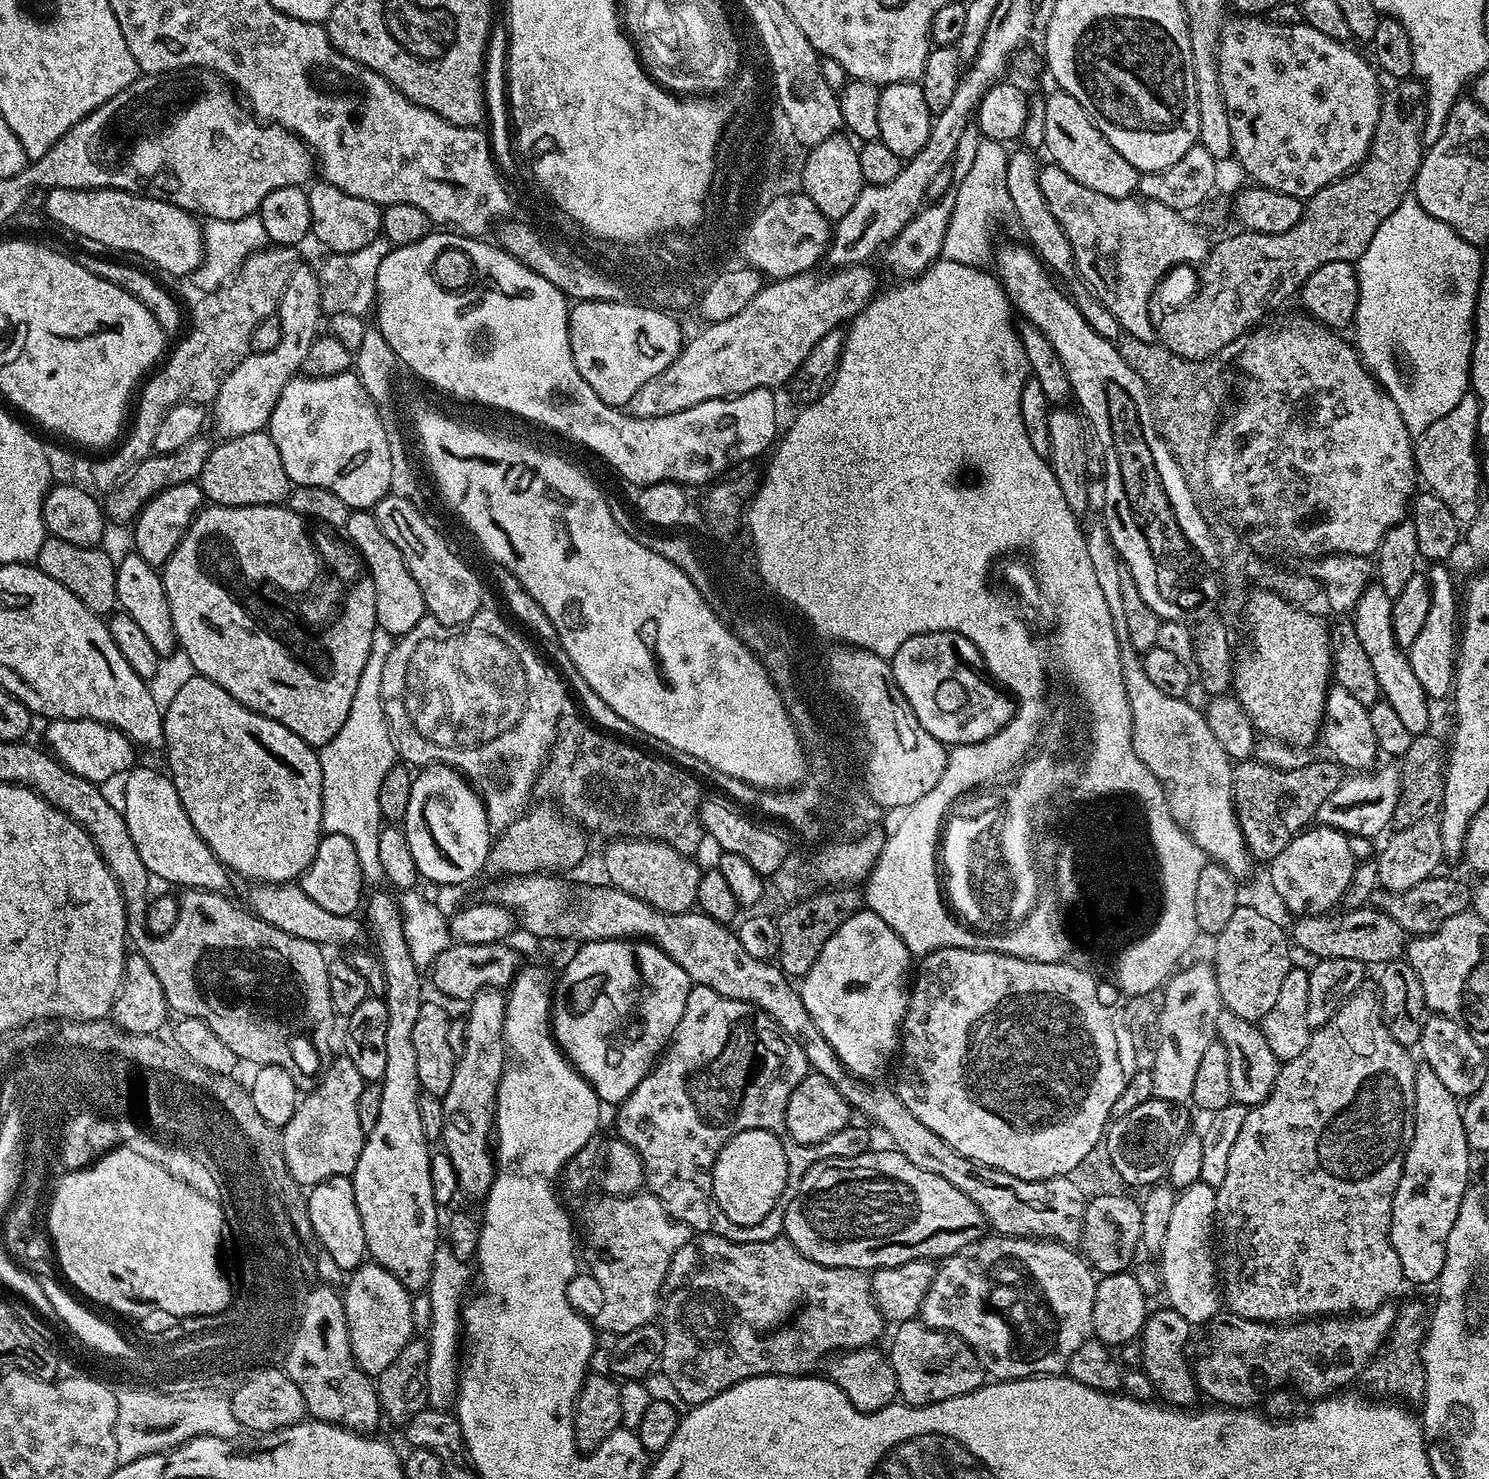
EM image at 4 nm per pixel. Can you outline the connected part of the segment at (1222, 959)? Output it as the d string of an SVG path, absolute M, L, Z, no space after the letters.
M1238 906L1230 922L1226 922L1224 929L1214 938L1214 944L1214 967L1221 1005L1238 1018L1260 1021L1263 1016L1270 1014L1278 998L1278 990L1282 990L1282 981L1294 964L1294 960L1288 957L1290 940L1285 929L1270 922L1258 910Z

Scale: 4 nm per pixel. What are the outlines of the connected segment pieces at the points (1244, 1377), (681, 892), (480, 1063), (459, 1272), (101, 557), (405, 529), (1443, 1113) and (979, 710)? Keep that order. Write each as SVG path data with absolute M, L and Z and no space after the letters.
M1391 1303L1363 1314L1330 1316L1321 1320L1301 1318L1295 1322L1247 1320L1230 1311L1221 1310L1217 1316L1210 1317L1197 1332L1195 1329L1191 1333L1186 1345L1188 1364L1192 1368L1192 1377L1196 1379L1197 1389L1212 1399L1209 1401L1220 1406L1248 1410L1259 1405L1273 1390L1288 1385L1300 1396L1323 1398L1347 1389L1351 1385L1348 1383L1363 1373L1369 1360L1385 1347L1395 1320L1396 1308Z
M616 838L604 848L604 872L607 883L633 895L649 906L664 912L687 912L696 903L696 891L700 881L701 865L695 864L691 855L674 850L660 840L641 840L639 838Z
M484 988L467 1001L468 1016L463 1017L466 1030L466 1050L456 1057L454 1079L450 1081L450 1090L442 1098L442 1128L440 1140L443 1151L447 1152L454 1170L458 1174L459 1195L469 1196L476 1202L483 1201L494 1182L496 1161L494 1159L494 1125L496 1122L496 1095L500 1079L506 1067L506 1049L504 1047L504 1006L506 996L501 989Z
M446 1246L437 1247L432 1263L432 1277L428 1283L426 1293L430 1298L433 1310L433 1322L426 1333L428 1341L428 1403L431 1407L447 1409L456 1399L458 1391L458 1364L456 1355L462 1352L462 1320L458 1315L460 1295L464 1292L464 1283L468 1280L469 1265L463 1260L454 1258L454 1250Z
M48 536L42 542L42 550L38 550L34 563L46 574L50 574L54 582L66 586L66 590L70 590L70 594L74 594L74 598L78 598L78 602L86 606L86 610L104 618L115 613L118 608L116 602L117 561L111 560L102 549L103 547L100 546L91 548L78 546L74 542L62 542L62 538L57 536Z
M391 494L383 496L376 504L374 515L382 534L398 546L410 574L414 574L414 582L418 582L418 590L422 590L422 598L427 615L438 618L438 622L445 624L448 620L457 620L460 624L470 622L485 607L484 604L484 584L480 581L480 576L436 533L436 528L419 512L414 506L415 503L406 497L396 497Z
M1421 1063L1416 1069L1414 1098L1414 1134L1392 1203L1392 1245L1394 1254L1398 1254L1398 1262L1402 1262L1402 1274L1409 1285L1435 1285L1446 1262L1446 1240L1450 1238L1454 1218L1458 1218L1458 1206L1462 1206L1464 1193L1470 1188L1470 1149L1464 1133L1461 1101L1446 1090L1438 1074L1434 1074L1426 1063Z
M923 632L914 638L910 638L906 642L902 642L902 646L898 646L896 653L891 656L890 663L892 665L892 673L896 679L897 686L902 690L902 694L906 698L908 707L914 710L914 714L918 718L918 722L922 722L922 726L929 732L935 740L940 740L945 746L955 746L958 744L977 744L986 738L990 738L994 734L998 734L998 730L1002 730L1012 721L1013 716L1016 714L1017 705L1014 703L1013 697L1009 695L1005 689L997 686L987 675L975 672L968 664L963 664L964 659L976 660L978 656L978 649L974 647L966 636L958 634L957 632Z

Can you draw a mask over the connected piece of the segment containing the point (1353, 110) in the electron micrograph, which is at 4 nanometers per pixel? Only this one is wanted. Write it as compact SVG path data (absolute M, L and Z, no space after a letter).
M1258 16L1235 19L1225 19L1219 25L1218 55L1216 57L1218 82L1222 86L1222 98L1226 102L1226 110L1230 118L1230 134L1234 138L1234 146L1232 147L1234 156L1257 185L1273 188L1275 192L1290 194L1291 196L1301 198L1312 196L1328 184L1334 183L1338 177L1345 176L1352 169L1358 167L1363 162L1364 157L1367 156L1380 117L1380 105L1382 103L1381 77L1378 75L1377 69L1367 59L1364 61L1354 49L1348 48L1352 46L1349 46L1345 41L1330 38L1326 34L1318 34L1318 30L1314 30L1309 24L1272 24L1266 18Z

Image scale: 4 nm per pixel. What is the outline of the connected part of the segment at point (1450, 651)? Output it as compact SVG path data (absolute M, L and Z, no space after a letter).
M1436 562L1427 569L1430 590L1430 610L1426 613L1426 622L1414 641L1414 646L1406 649L1408 661L1422 682L1422 690L1433 701L1440 700L1451 693L1456 678L1456 649L1458 647L1458 592L1452 581L1452 572L1443 563Z

